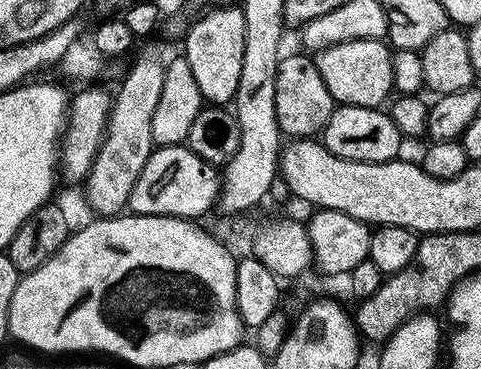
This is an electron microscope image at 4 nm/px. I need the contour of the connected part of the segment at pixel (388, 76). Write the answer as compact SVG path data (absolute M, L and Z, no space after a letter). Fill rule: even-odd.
M381 39L344 41L323 47L313 56L316 69L320 69L320 77L324 77L324 85L328 85L328 93L332 93L335 104L348 107L381 108L391 98L393 60L391 48Z

